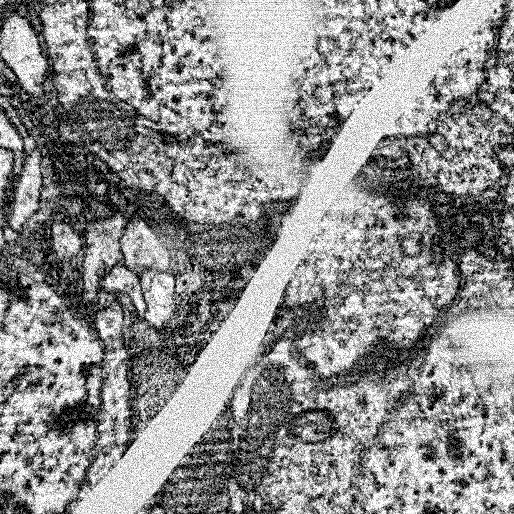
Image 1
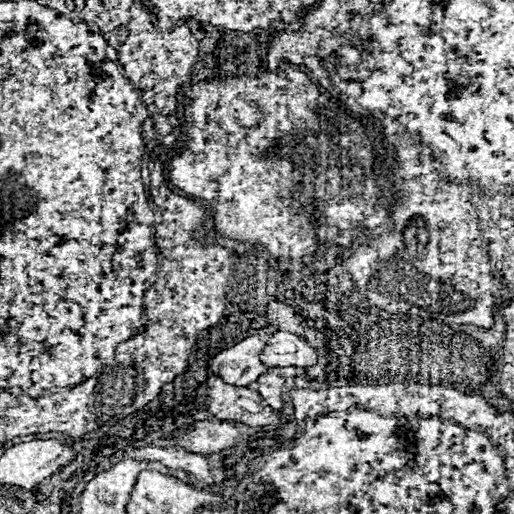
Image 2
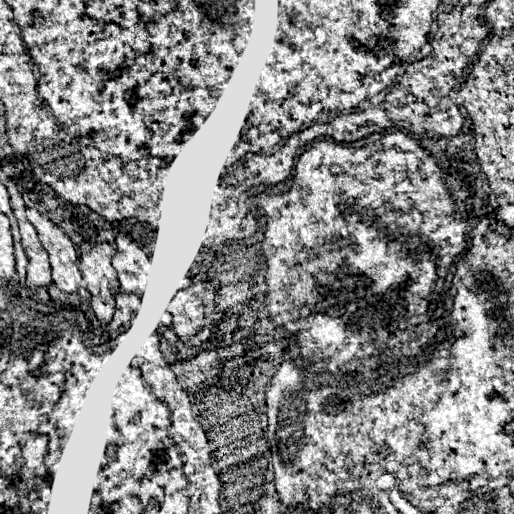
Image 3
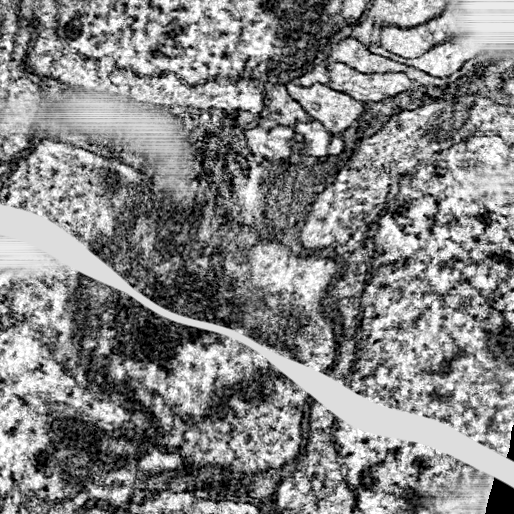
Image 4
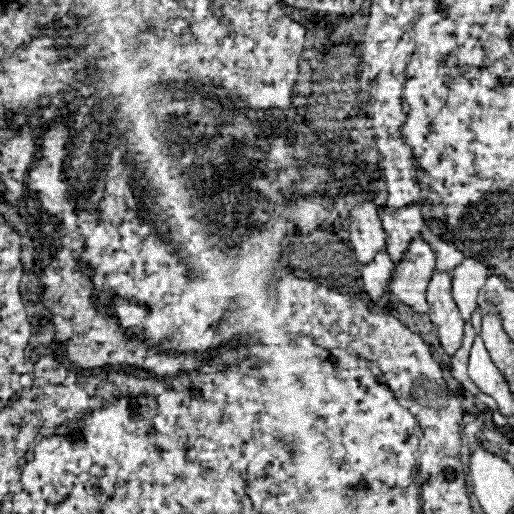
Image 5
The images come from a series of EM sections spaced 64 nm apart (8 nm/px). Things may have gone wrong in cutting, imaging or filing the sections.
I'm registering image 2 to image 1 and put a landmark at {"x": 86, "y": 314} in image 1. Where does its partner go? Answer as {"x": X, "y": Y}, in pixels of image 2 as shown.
{"x": 300, "y": 430}

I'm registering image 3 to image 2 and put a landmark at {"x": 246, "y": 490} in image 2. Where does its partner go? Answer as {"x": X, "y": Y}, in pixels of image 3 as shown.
{"x": 31, "y": 322}

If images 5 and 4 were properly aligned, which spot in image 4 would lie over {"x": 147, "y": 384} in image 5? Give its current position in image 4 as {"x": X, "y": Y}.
{"x": 342, "y": 372}

